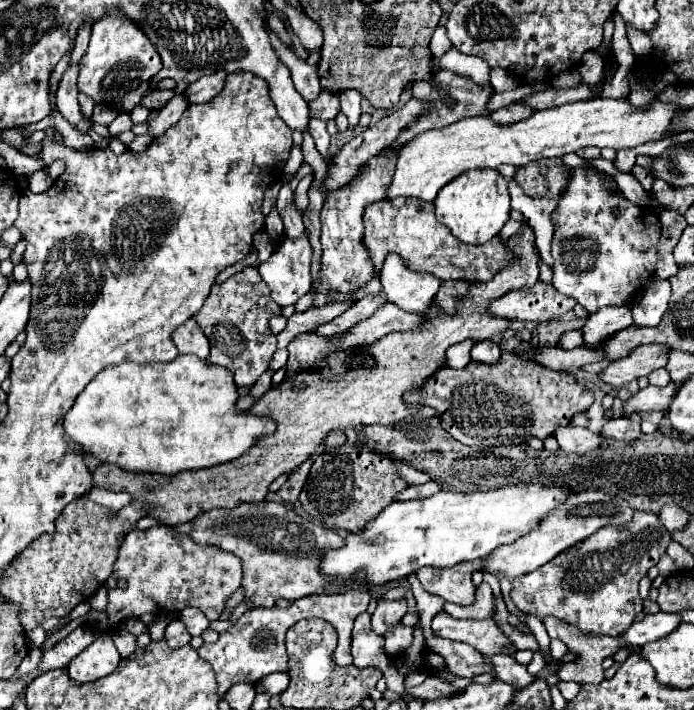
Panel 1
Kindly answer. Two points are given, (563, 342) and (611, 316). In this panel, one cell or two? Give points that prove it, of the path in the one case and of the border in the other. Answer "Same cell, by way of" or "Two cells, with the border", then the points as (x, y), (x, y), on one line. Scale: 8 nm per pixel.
Two cells, with the border (582, 328), (583, 336), (586, 340), (586, 343), (592, 347)

